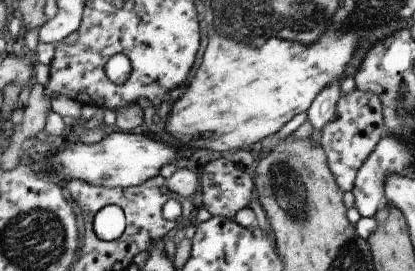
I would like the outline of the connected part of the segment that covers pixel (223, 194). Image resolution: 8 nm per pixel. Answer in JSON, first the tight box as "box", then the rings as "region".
{"box":[199,158,254,219],"region":[[[217,158],[201,168],[199,180],[201,202],[212,216],[235,219],[239,210],[249,207],[254,180],[242,165]]]}

